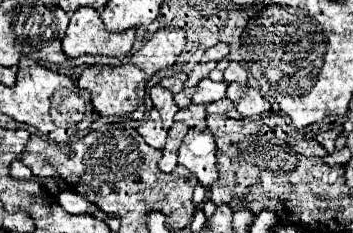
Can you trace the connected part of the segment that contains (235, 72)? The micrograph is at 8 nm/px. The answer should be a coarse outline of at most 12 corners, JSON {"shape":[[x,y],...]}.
{"shape":[[230,61],[224,81],[246,85],[248,73],[240,63]]}

